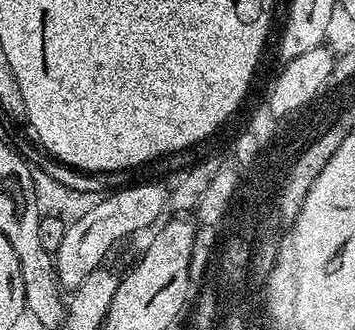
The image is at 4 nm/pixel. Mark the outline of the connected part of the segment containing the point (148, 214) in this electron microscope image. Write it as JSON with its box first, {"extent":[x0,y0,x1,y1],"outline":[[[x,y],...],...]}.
{"extent":[55,185,170,291],"outline":[[[129,185],[110,197],[102,196],[96,208],[92,208],[83,219],[66,228],[63,243],[59,245],[59,251],[55,255],[57,279],[60,284],[69,291],[77,289],[79,283],[83,283],[83,279],[87,279],[91,271],[106,264],[105,256],[124,237],[129,237],[140,229],[152,230],[162,220],[161,212],[169,205],[169,195],[170,190],[166,186],[164,189],[161,185]]]}

